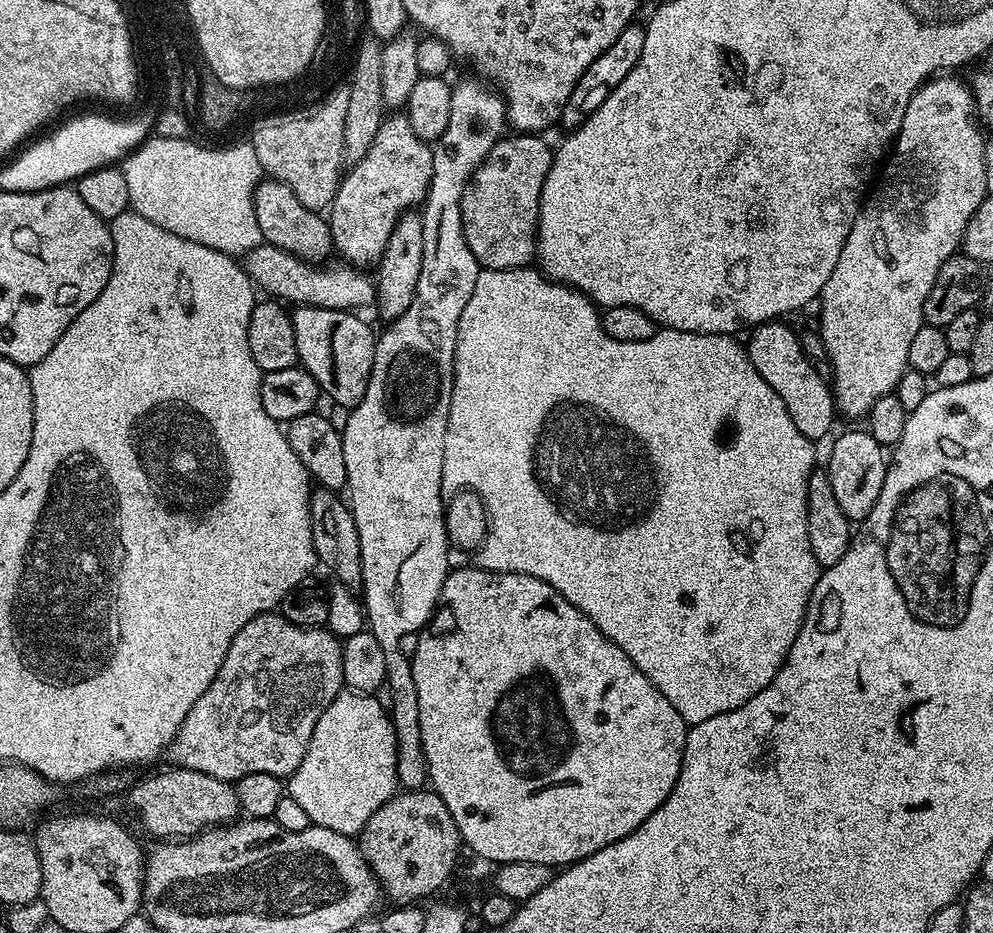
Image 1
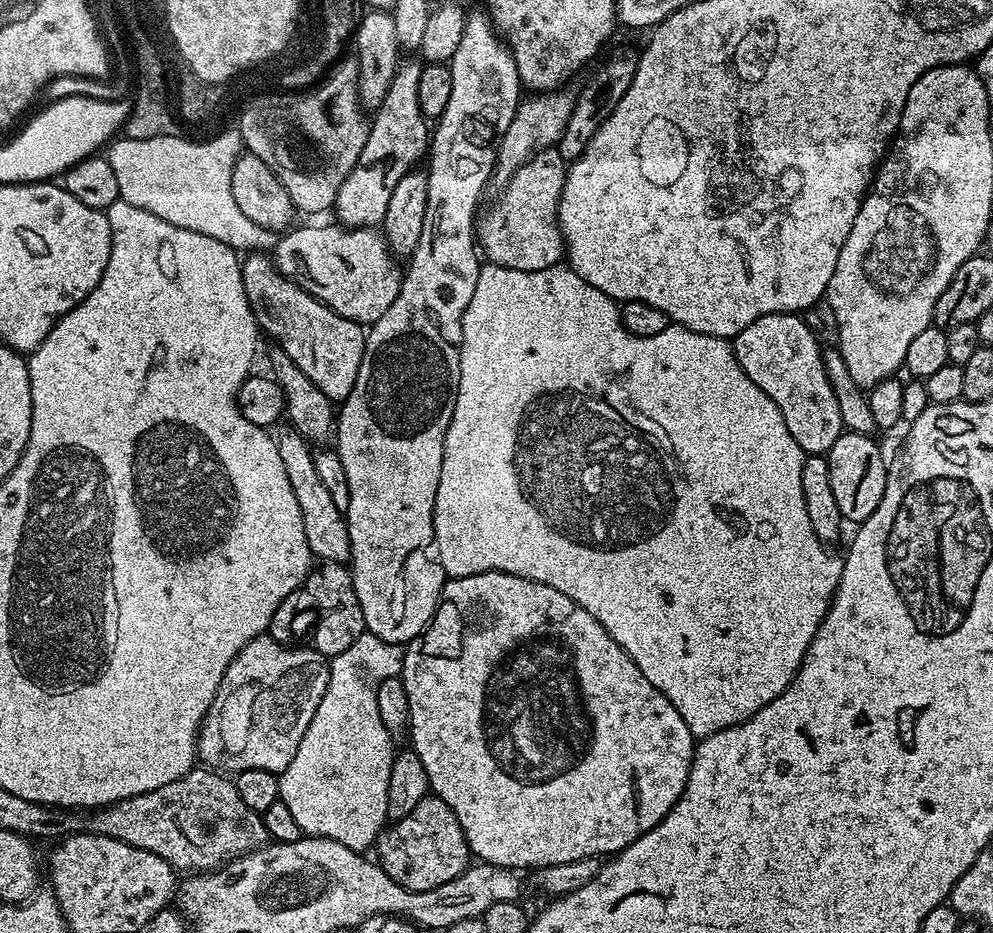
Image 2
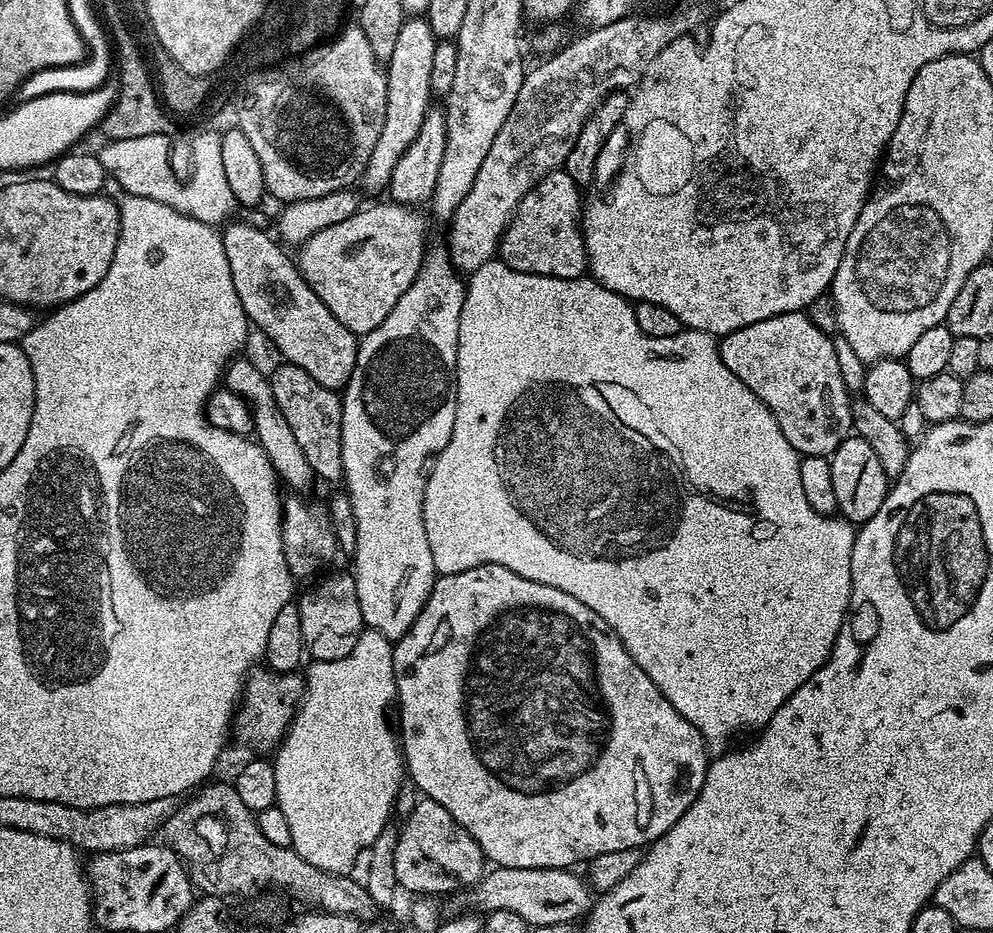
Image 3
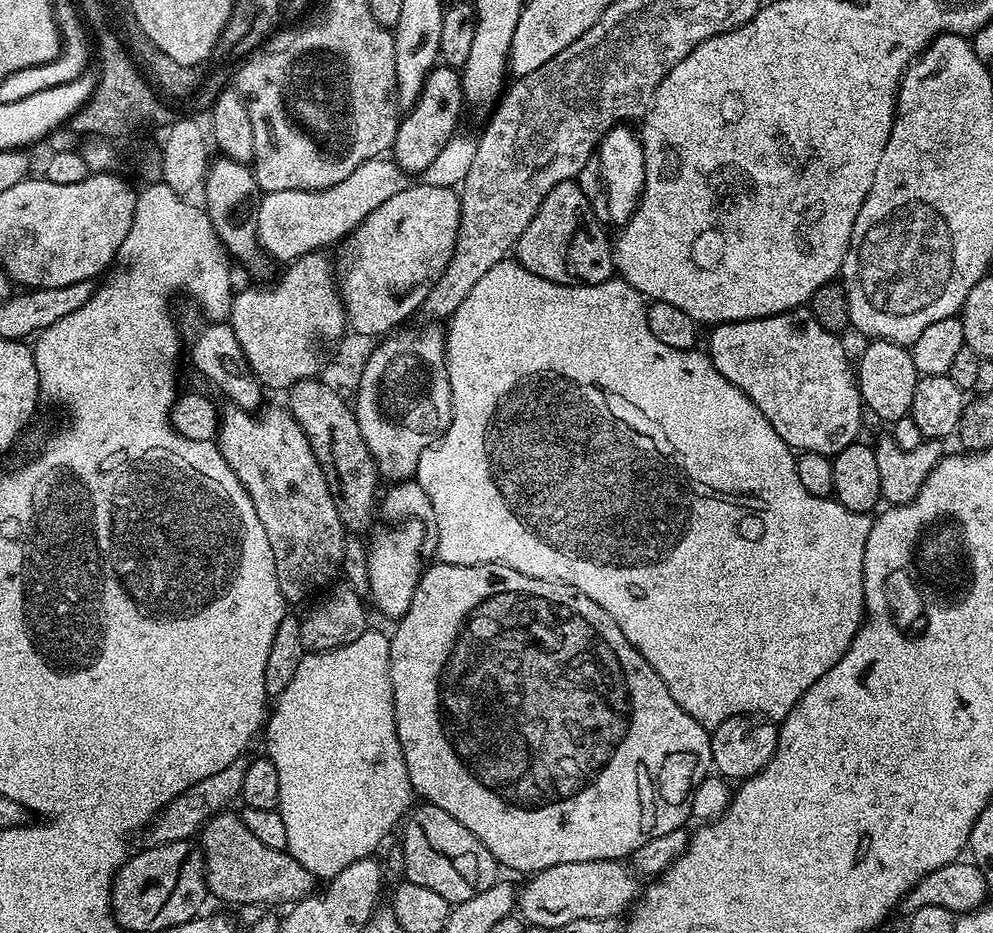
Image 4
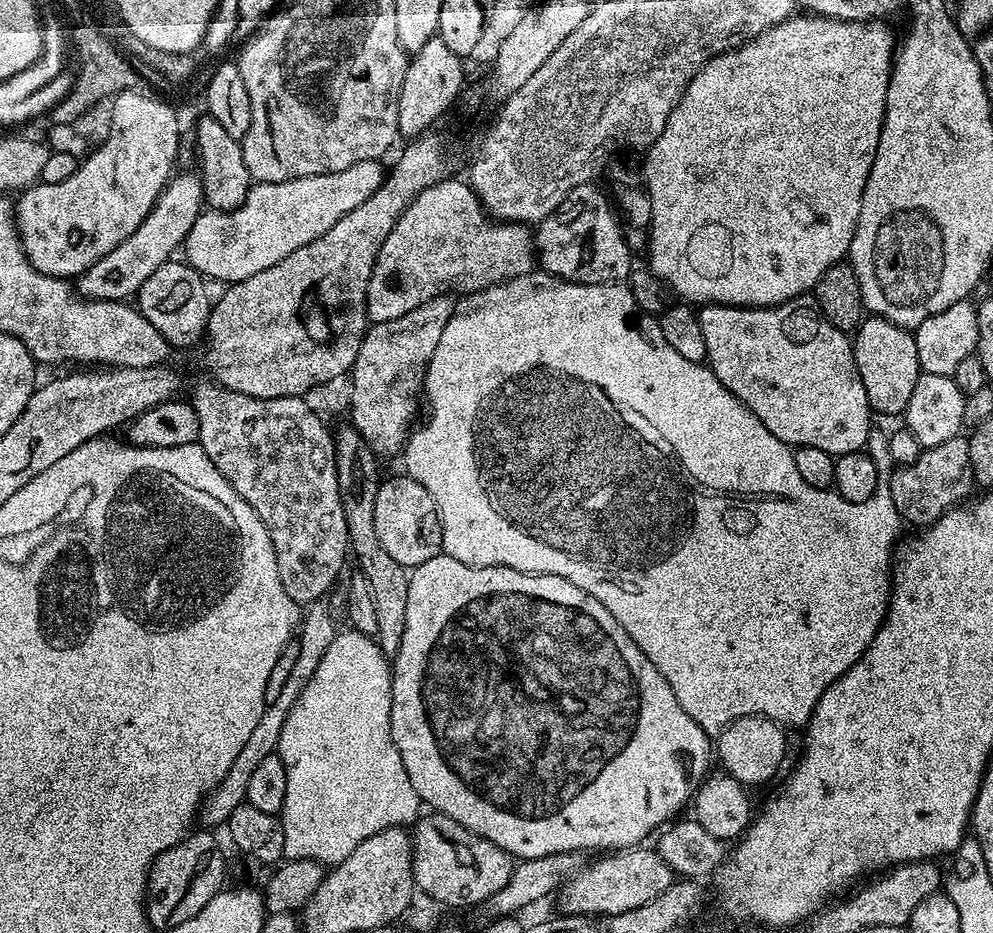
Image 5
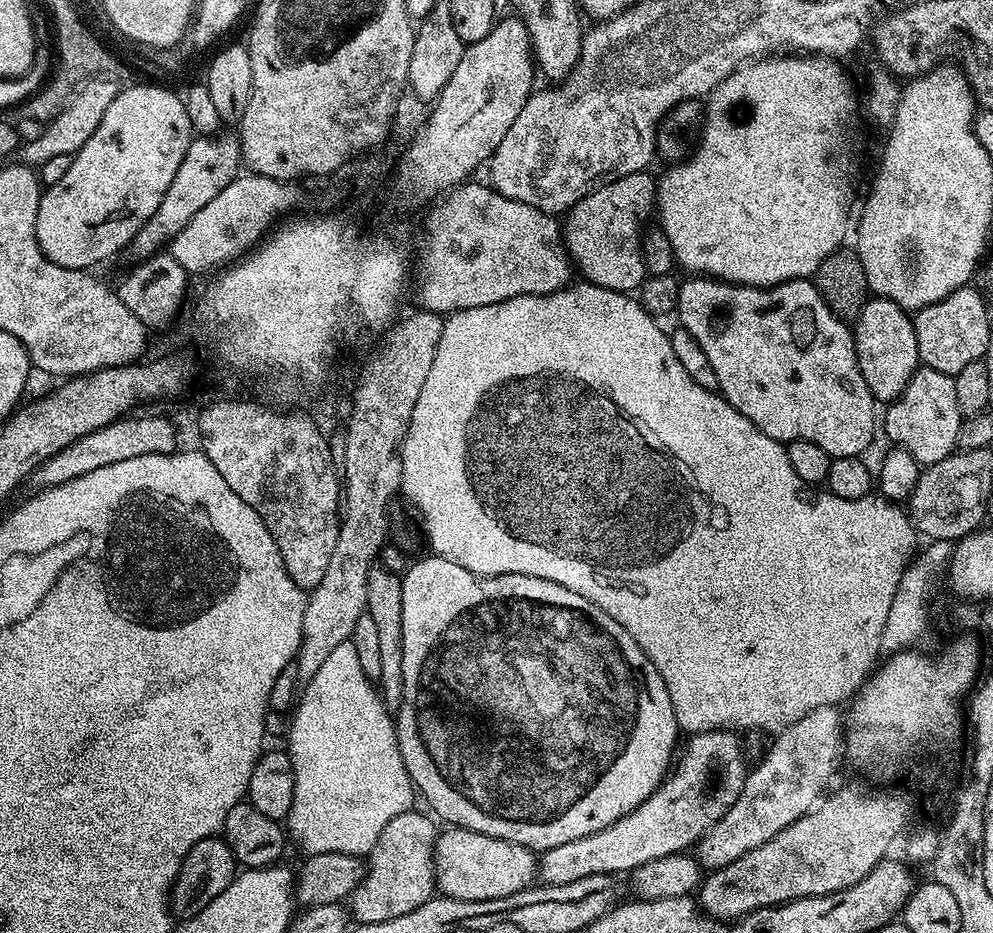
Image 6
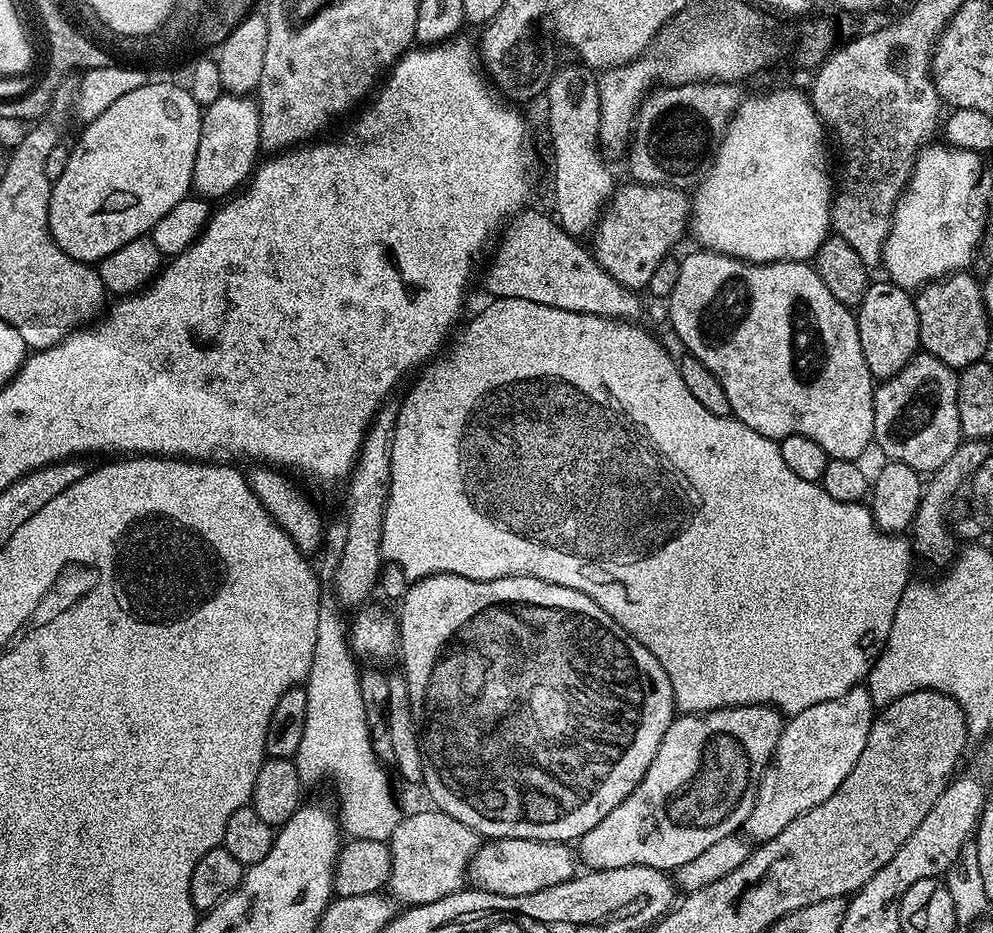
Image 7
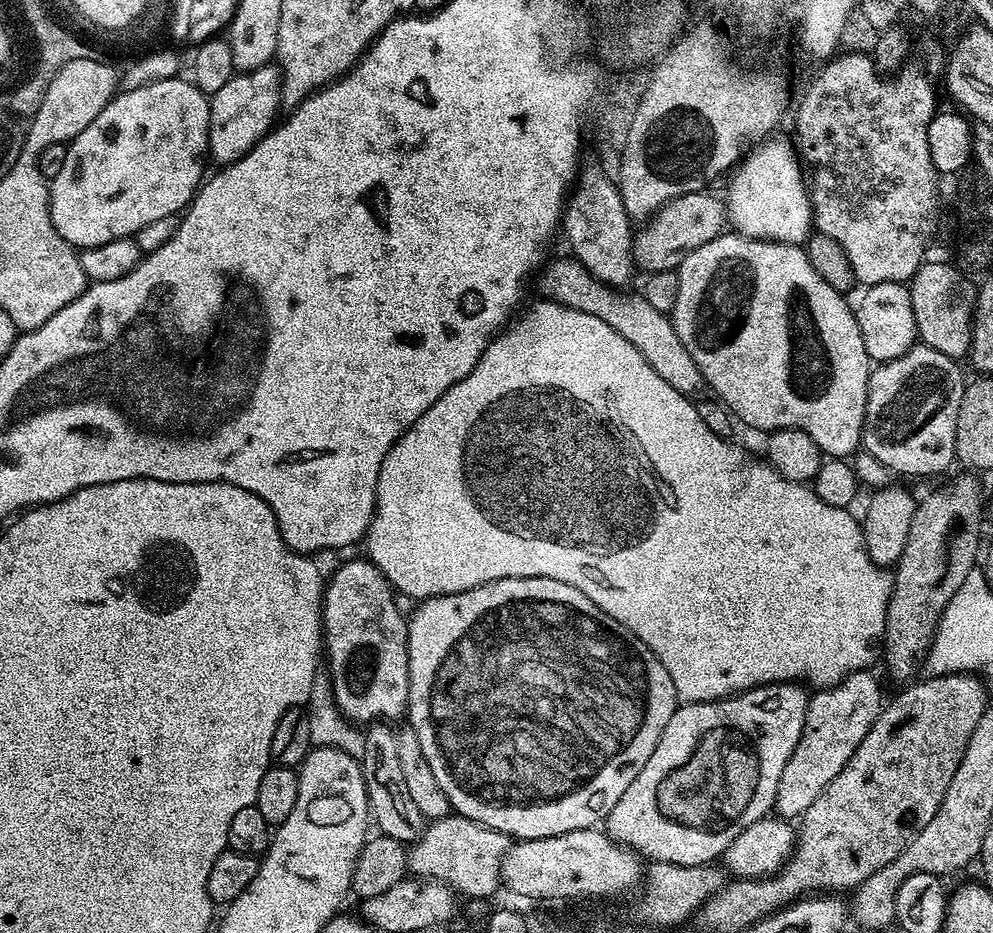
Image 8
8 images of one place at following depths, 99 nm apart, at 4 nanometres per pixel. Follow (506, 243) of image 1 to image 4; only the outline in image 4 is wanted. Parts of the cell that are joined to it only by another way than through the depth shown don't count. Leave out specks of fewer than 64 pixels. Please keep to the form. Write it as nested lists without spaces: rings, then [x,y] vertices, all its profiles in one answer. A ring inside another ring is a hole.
[[[576,180],[558,182],[542,198],[542,204],[530,218],[530,226],[522,230],[514,249],[515,259],[530,274],[559,284],[601,284],[613,279],[613,241],[605,225],[595,216],[586,195],[582,194]]]

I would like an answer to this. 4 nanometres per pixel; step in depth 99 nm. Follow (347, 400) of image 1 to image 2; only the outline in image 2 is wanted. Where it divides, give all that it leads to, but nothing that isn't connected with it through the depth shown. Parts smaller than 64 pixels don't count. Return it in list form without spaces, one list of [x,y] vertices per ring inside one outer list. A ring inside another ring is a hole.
[[[263,251],[245,255],[240,265],[242,270],[242,286],[246,286],[246,298],[250,302],[250,310],[254,314],[257,325],[264,328],[276,339],[275,343],[284,349],[292,361],[302,370],[309,385],[316,392],[326,394],[333,402],[342,402],[354,390],[354,382],[358,378],[358,366],[362,366],[364,357],[364,342],[366,332],[361,325],[355,324],[350,318],[342,318],[338,314],[311,296],[302,286],[295,284],[289,276],[284,276],[277,270],[271,255]]]

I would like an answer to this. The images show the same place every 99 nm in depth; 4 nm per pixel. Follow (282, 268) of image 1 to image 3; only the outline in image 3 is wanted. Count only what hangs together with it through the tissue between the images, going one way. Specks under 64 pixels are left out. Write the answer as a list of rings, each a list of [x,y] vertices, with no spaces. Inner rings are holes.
[[[387,203],[361,207],[346,222],[318,230],[298,248],[298,267],[304,281],[322,298],[330,314],[360,338],[382,326],[382,318],[410,290],[410,282],[424,261],[429,217],[415,207]]]

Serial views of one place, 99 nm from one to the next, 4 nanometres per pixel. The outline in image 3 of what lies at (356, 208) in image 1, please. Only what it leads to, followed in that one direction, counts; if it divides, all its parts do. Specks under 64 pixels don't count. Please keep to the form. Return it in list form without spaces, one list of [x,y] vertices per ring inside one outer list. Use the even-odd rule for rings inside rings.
[[[405,19],[394,45],[394,54],[386,62],[386,123],[382,125],[382,135],[374,146],[374,154],[370,154],[370,162],[366,162],[364,167],[362,185],[368,192],[383,193],[387,189],[394,174],[394,166],[398,166],[398,158],[402,158],[406,146],[414,142],[414,137],[430,110],[431,104],[428,103],[434,99],[430,74],[437,43],[434,30],[428,25],[427,19]]]

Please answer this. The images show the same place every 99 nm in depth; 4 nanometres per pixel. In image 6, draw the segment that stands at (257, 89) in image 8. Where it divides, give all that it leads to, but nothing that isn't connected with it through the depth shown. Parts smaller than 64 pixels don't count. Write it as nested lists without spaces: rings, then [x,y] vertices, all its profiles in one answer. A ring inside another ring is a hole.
[[[213,134],[211,136],[197,135],[190,142],[186,150],[186,158],[182,158],[182,166],[178,166],[178,174],[174,174],[174,182],[170,184],[170,190],[166,192],[158,210],[138,230],[138,234],[132,239],[130,252],[136,258],[147,258],[157,255],[163,246],[171,245],[172,239],[202,210],[217,194],[222,194],[226,186],[242,168],[242,157],[240,154],[240,142],[235,135]]]

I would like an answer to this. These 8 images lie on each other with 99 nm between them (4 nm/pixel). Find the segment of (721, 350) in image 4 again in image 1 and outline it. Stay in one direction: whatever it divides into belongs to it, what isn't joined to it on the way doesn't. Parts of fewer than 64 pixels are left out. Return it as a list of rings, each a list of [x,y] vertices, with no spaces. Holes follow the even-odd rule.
[[[784,322],[757,324],[751,329],[749,340],[746,340],[746,351],[750,362],[754,362],[754,370],[770,382],[770,390],[786,402],[786,410],[790,410],[790,418],[794,418],[794,426],[806,434],[806,438],[819,442],[838,420],[834,393],[829,381],[806,358],[800,345],[797,329],[787,328]]]

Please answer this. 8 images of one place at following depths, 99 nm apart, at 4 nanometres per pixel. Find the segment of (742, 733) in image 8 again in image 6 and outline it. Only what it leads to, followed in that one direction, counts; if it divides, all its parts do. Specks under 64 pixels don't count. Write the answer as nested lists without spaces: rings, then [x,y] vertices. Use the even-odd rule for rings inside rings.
[[[732,730],[689,735],[688,745],[685,748],[683,745],[682,751],[675,757],[674,767],[665,776],[664,782],[656,787],[656,792],[650,794],[646,802],[642,802],[642,806],[638,806],[618,822],[594,834],[586,834],[586,838],[574,838],[574,842],[562,842],[562,846],[547,848],[539,853],[539,883],[566,886],[566,882],[578,882],[578,878],[612,876],[617,874],[616,872],[628,874],[646,862],[654,862],[675,852],[691,849],[696,841],[701,840],[728,813],[730,806],[738,802],[738,794],[742,794],[742,786],[748,777],[750,764],[744,761],[744,748],[736,736],[739,735]]]

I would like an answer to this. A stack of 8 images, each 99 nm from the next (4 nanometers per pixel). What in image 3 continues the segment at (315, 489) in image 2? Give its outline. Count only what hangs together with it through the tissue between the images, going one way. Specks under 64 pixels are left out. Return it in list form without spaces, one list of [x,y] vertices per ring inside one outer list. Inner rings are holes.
[[[233,358],[229,360],[228,367],[225,368],[222,377],[223,387],[230,389],[234,394],[238,394],[247,400],[252,406],[252,426],[254,429],[254,439],[266,454],[266,458],[272,464],[272,469],[276,471],[277,477],[284,480],[290,487],[296,489],[297,493],[304,494],[314,481],[314,473],[310,462],[306,462],[306,454],[302,454],[302,446],[298,446],[298,441],[294,438],[294,430],[290,430],[290,425],[286,423],[286,418],[282,415],[282,409],[278,407],[278,402],[274,398],[271,379],[267,375],[260,373],[260,368],[256,364],[251,364],[248,360]]]

